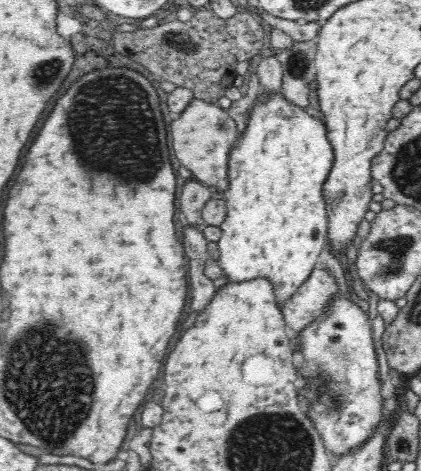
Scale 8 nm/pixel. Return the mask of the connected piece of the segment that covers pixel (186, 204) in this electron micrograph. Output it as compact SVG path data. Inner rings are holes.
M193 177L186 181L180 194L180 210L184 212L184 218L189 226L198 226L198 228L204 226L204 217L202 217L204 205L216 194L217 191Z

